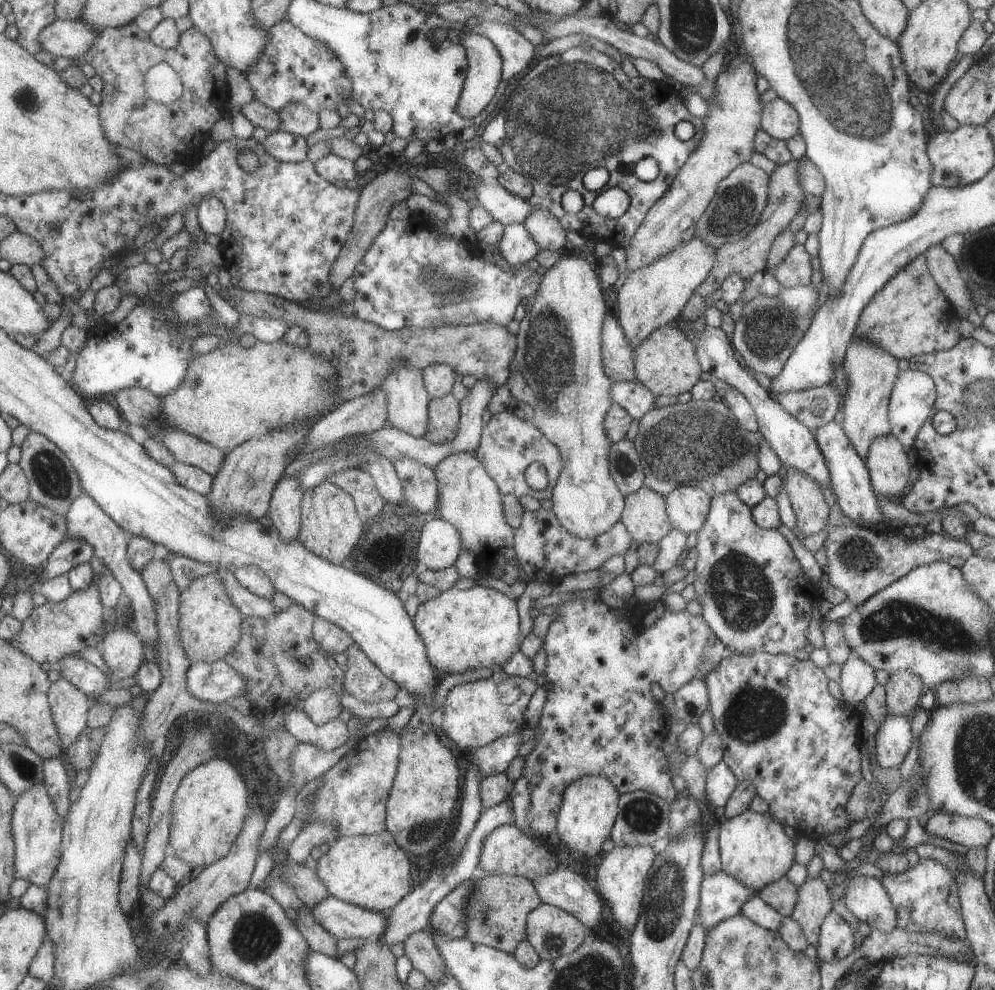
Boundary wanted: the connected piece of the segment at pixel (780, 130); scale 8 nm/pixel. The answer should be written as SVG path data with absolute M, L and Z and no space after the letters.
M775 97L762 105L760 128L770 137L786 141L798 133L798 114L788 102Z

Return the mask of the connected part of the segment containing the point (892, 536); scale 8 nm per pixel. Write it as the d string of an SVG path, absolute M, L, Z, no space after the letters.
M843 522L836 526L829 525L827 536L822 543L827 558L827 580L829 584L845 592L851 605L859 606L916 566L933 561L947 561L949 556L958 556L964 561L972 555L968 542L954 539L943 532L926 532L922 536L906 539L898 530L865 530L857 525L845 525Z

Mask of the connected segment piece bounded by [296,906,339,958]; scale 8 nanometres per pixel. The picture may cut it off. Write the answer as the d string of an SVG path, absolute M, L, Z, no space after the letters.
M303 906L300 909L298 919L296 920L296 927L311 951L328 957L339 958L337 957L337 948L335 947L337 939L315 922L310 913L310 908Z

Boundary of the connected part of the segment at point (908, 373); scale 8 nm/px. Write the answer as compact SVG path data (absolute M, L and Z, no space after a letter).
M906 369L898 371L896 381L894 382L889 400L888 400L888 421L890 422L890 433L895 437L906 452L913 448L915 433L925 422L925 419L931 416L931 407L936 399L936 388L933 379L924 372Z

